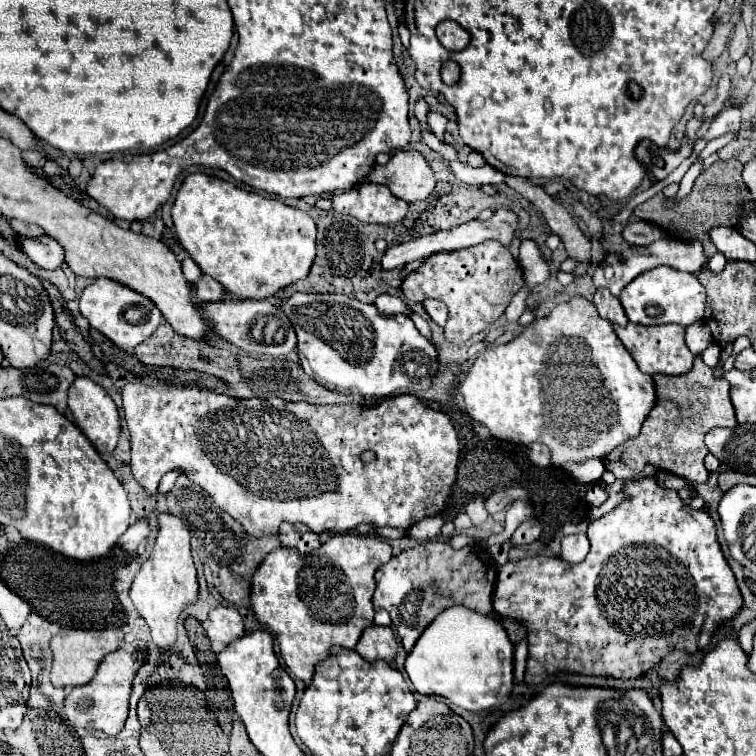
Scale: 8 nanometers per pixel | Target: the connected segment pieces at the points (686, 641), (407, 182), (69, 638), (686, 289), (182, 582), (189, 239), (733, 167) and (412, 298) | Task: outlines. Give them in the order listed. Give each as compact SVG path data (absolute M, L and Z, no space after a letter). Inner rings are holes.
M655 476L629 480L623 492L629 496L627 500L589 524L591 550L577 566L569 566L561 558L535 556L507 562L499 570L493 608L501 616L517 618L527 626L529 656L525 682L529 686L541 684L543 678L557 670L637 678L675 648L695 652L707 646L717 626L741 610L743 600L717 542L711 516L705 510L685 506L679 494L659 486ZM693 632L699 632L699 638L687 638Z
M399 150L387 164L375 164L369 174L369 182L385 184L405 202L425 200L437 184L433 170L415 150Z
M61 628L57 636L51 638L53 650L53 668L51 668L51 682L57 688L65 686L81 686L87 684L109 652L117 650L119 642L123 640L123 632L119 628L105 628L105 630L75 630L75 628Z
M657 266L639 274L631 284L627 284L627 288L623 288L619 300L627 318L635 324L681 324L687 328L705 314L705 288L699 284L697 276L669 266Z
M155 512L159 530L155 538L155 546L151 550L149 560L143 562L139 574L135 576L129 596L137 608L137 612L145 618L147 626L151 628L153 642L159 648L169 648L177 638L177 618L179 612L187 602L197 600L197 572L191 558L189 548L189 528L183 524L181 518L169 512Z
M203 172L189 174L177 190L171 208L175 234L179 244L199 264L199 268L221 282L233 298L255 298L263 300L275 296L279 290L295 280L303 280L315 258L315 222L299 208L291 208L275 198L265 198L255 192L237 188L221 178L207 176Z
M735 158L719 160L719 162L711 164L701 176L697 176L693 190L685 198L681 198L673 208L665 206L667 196L663 192L659 192L651 200L639 204L633 212L641 220L649 220L649 222L659 224L673 238L701 242L705 256L713 256L715 250L713 250L713 244L709 242L707 232L713 226L735 226L737 214L741 212L741 204L745 200L751 200L751 194L741 180L741 170L743 170L743 166Z
M485 240L471 248L433 254L419 270L405 278L401 290L411 304L423 302L427 298L445 302L449 308L445 338L461 344L467 342L471 336L487 330L505 312L513 294L521 286L521 266L515 262L511 252L495 240Z

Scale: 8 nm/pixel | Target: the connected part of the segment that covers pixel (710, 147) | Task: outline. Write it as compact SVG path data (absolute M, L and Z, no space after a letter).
M728 133L717 139L711 140L701 152L701 158L707 158L719 149L729 145L737 139L739 133Z

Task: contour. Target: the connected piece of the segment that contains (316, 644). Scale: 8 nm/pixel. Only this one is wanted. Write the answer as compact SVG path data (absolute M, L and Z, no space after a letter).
M349 532L333 534L313 554L299 556L297 550L279 546L265 556L251 580L251 610L255 620L277 636L281 656L299 680L311 680L315 664L329 656L331 646L355 648L361 632L373 624L373 574L389 560L389 542Z

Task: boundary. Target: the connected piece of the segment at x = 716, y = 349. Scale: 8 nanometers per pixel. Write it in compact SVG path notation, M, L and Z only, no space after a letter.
M713 343L703 352L703 360L705 360L711 368L719 368L719 366L721 366L719 362L721 351L722 348L717 343Z

